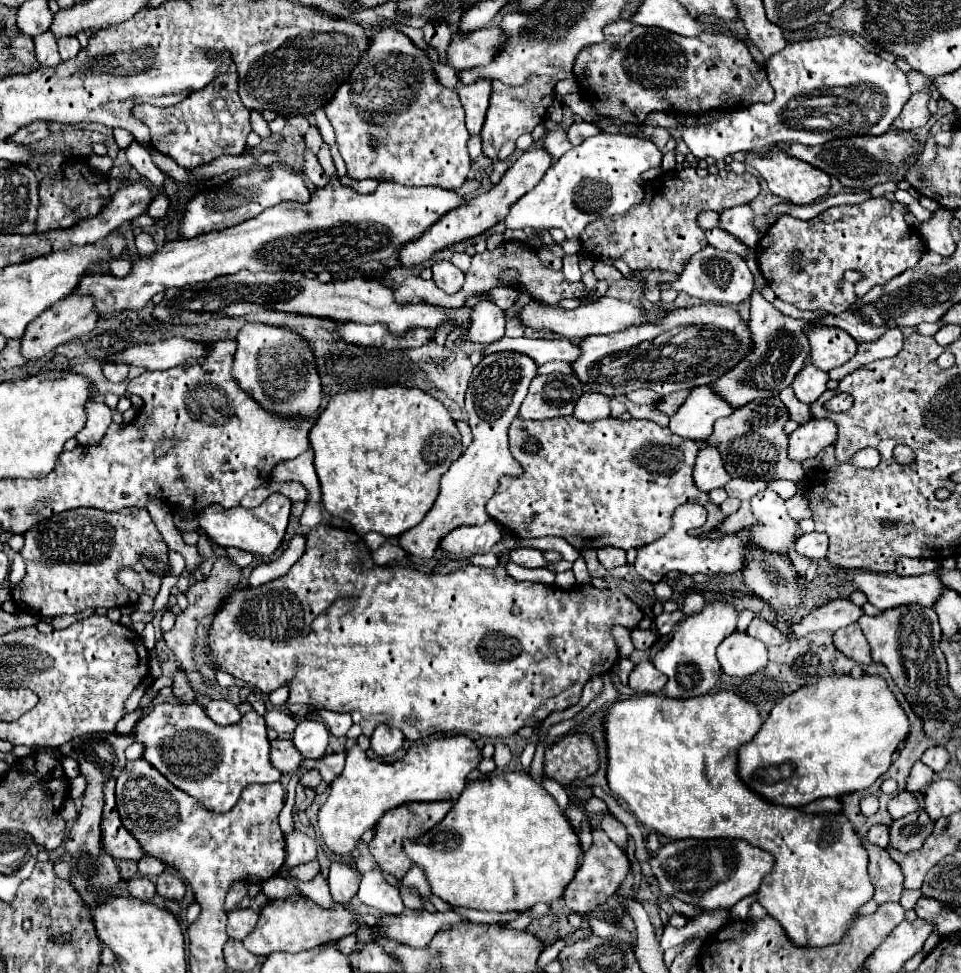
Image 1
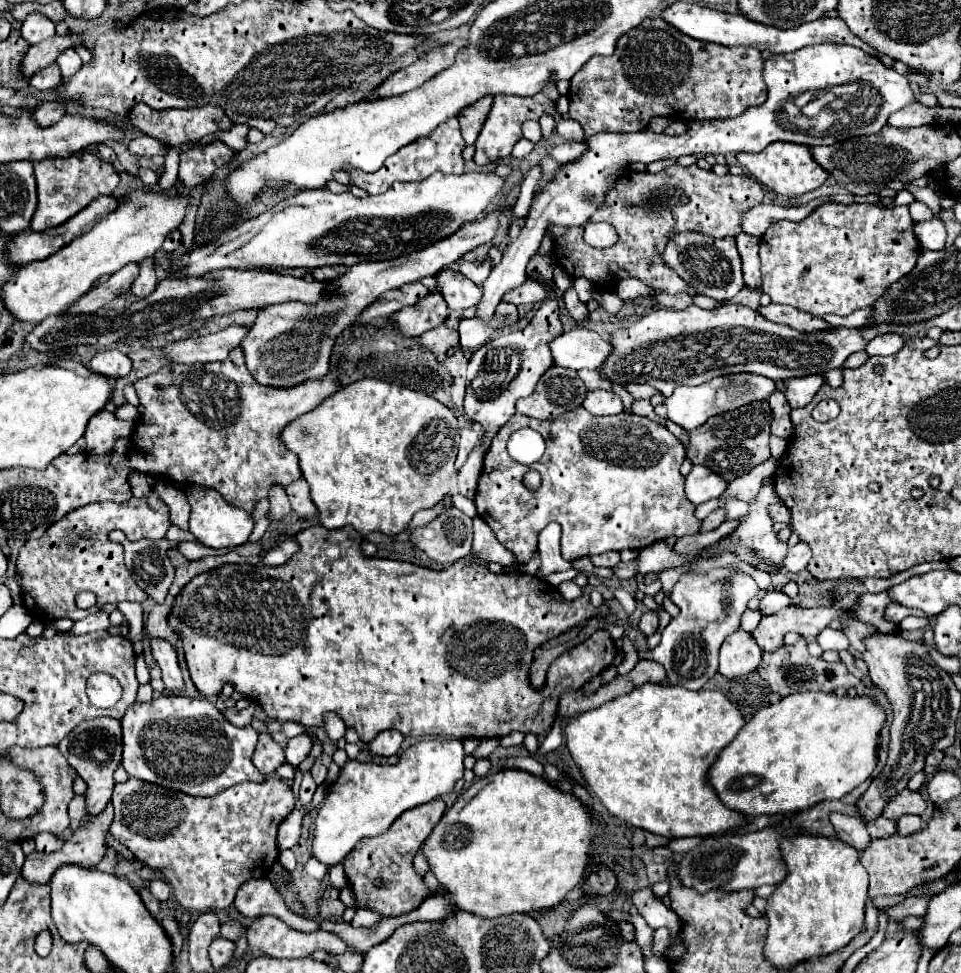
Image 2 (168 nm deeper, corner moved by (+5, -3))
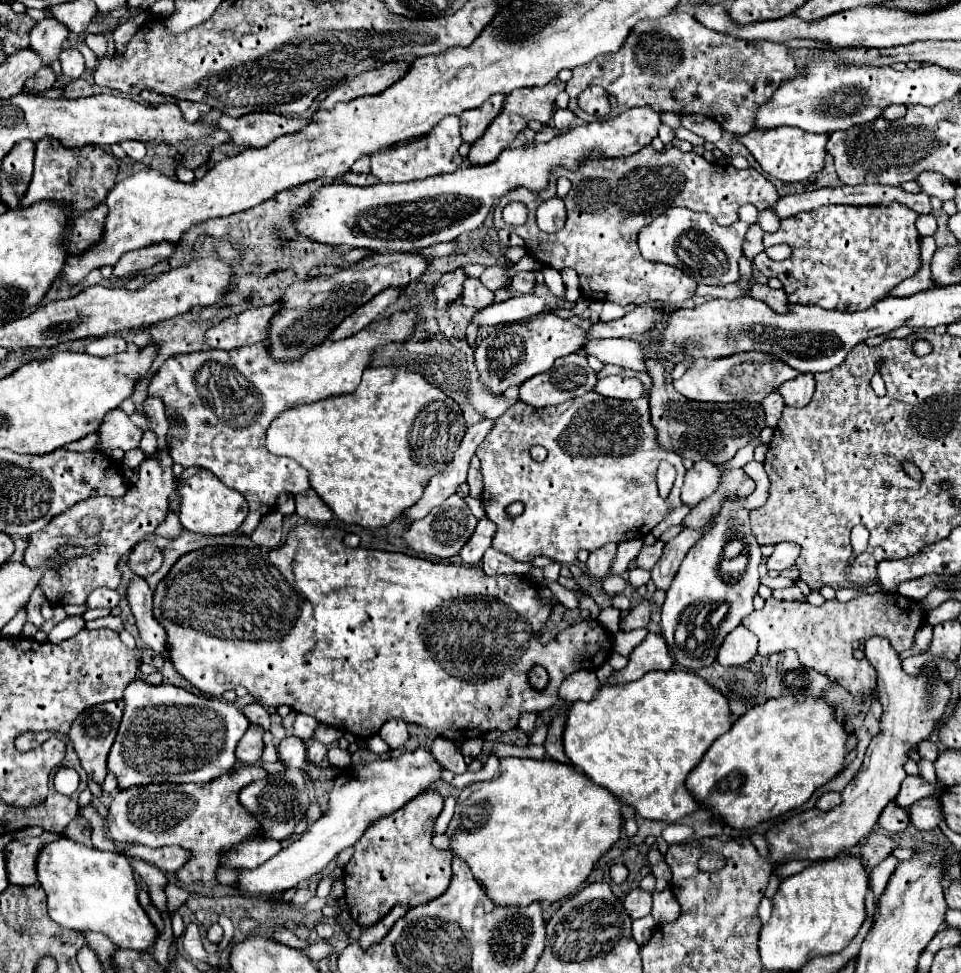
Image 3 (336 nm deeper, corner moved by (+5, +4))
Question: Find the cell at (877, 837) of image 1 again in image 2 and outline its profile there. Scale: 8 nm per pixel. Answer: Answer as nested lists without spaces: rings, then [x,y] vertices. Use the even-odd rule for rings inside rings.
[[[883,816],[867,822],[865,826],[867,826],[871,838],[885,838],[885,836],[895,834],[895,830],[897,830],[897,828],[895,828],[895,820],[887,820],[887,818],[883,818]]]

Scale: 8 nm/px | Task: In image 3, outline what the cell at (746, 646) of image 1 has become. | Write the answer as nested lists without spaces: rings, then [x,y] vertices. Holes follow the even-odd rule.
[[[739,625],[721,643],[717,661],[725,667],[731,667],[731,665],[743,665],[751,661],[755,655],[757,655],[757,637],[753,637],[749,629]]]

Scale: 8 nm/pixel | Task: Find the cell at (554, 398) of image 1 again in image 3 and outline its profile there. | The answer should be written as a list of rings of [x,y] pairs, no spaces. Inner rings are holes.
[[[573,353],[569,357],[561,357],[553,363],[553,369],[545,371],[545,373],[539,373],[537,377],[531,377],[527,379],[523,385],[521,385],[521,393],[519,393],[519,399],[523,403],[529,403],[531,407],[549,407],[549,405],[561,405],[565,403],[567,399],[573,399],[573,397],[579,397],[579,395],[585,395],[587,391],[591,391],[597,383],[597,375],[595,371],[589,367],[587,363],[587,357],[583,353]]]

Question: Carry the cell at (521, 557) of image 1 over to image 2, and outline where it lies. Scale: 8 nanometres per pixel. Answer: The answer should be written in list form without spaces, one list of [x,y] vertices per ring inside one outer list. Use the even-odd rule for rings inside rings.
[[[473,518],[473,528],[475,528],[475,536],[473,536],[473,554],[475,558],[479,558],[481,562],[497,562],[505,568],[513,568],[513,570],[521,570],[523,564],[515,560],[513,554],[509,554],[509,550],[505,550],[505,546],[495,538],[493,530],[479,518]]]

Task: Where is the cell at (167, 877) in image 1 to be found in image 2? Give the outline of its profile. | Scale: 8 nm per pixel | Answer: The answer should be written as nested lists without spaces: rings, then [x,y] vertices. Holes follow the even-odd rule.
[[[161,878],[151,880],[149,890],[151,890],[151,894],[153,894],[153,896],[155,896],[159,902],[169,900],[169,896],[171,896],[171,888],[169,888],[169,884],[167,884],[165,880],[161,880]]]

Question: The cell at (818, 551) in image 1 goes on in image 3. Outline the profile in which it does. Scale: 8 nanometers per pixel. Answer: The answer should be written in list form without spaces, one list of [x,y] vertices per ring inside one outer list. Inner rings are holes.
[[[777,543],[775,545],[775,551],[771,553],[771,557],[767,559],[767,569],[775,569],[775,571],[785,571],[787,567],[795,565],[795,559],[797,559],[797,545],[793,543]]]

